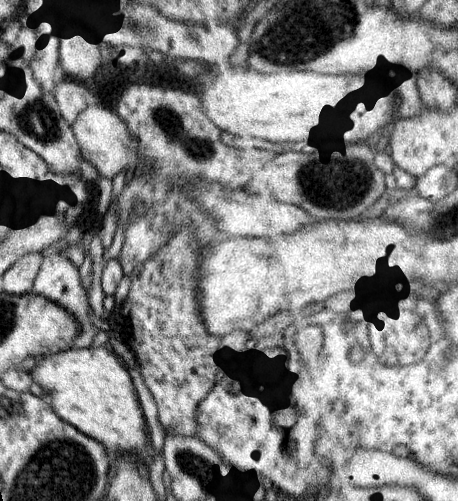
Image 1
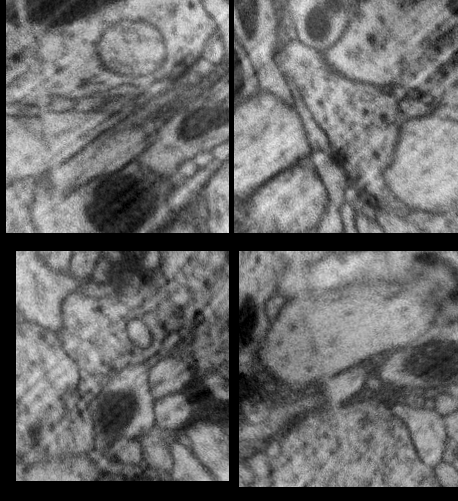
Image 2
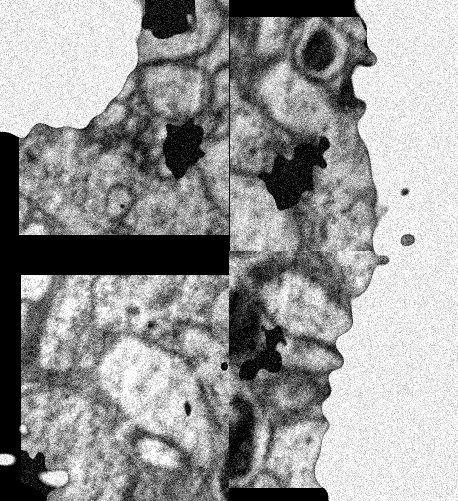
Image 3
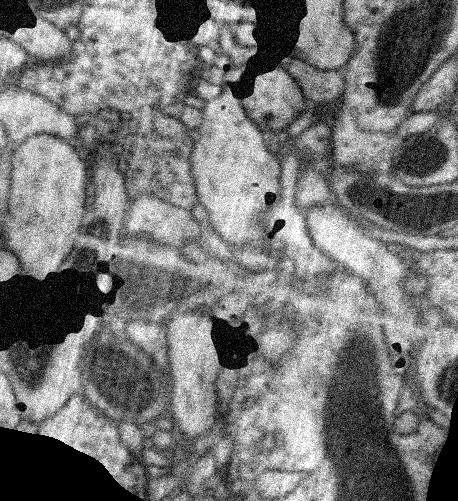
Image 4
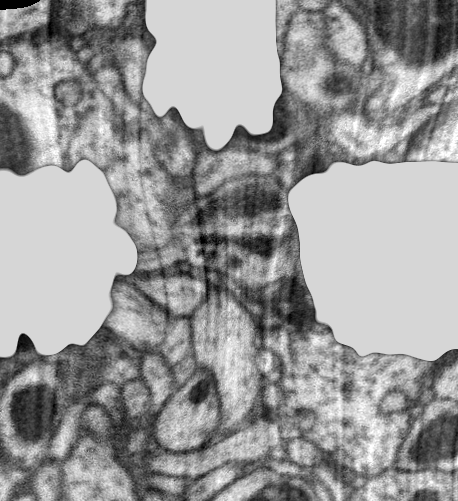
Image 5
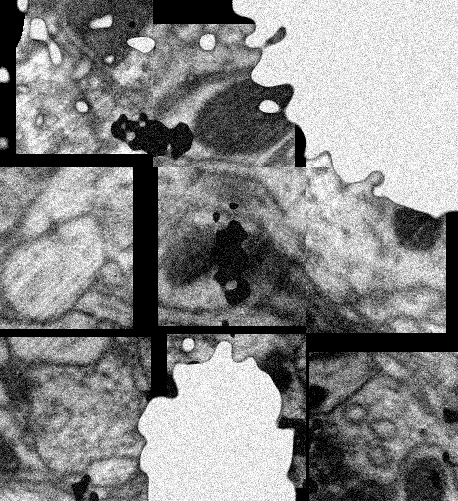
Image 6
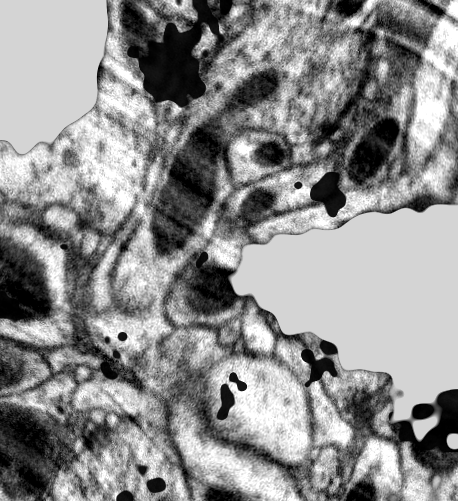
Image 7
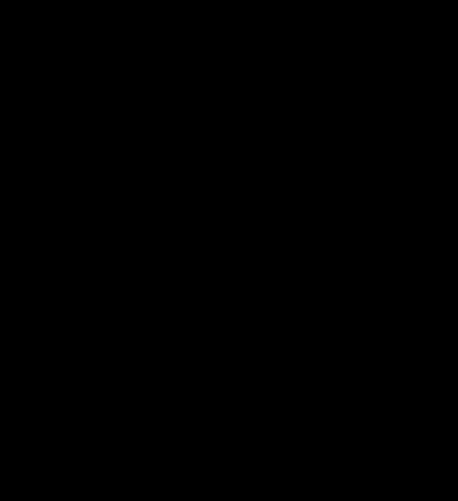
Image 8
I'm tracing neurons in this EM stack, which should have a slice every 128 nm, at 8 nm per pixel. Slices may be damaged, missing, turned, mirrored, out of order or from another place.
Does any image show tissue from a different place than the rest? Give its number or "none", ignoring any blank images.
none

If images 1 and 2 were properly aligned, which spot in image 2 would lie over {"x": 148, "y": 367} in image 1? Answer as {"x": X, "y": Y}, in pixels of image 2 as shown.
{"x": 347, "y": 129}

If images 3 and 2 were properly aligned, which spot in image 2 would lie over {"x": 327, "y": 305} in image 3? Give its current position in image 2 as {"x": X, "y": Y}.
{"x": 130, "y": 118}

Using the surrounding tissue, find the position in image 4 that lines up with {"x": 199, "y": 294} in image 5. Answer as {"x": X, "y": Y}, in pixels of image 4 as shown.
{"x": 244, "y": 212}

